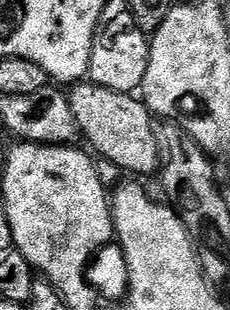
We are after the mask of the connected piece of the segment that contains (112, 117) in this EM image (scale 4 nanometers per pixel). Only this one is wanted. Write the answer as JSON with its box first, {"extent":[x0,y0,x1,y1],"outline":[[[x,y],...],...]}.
{"extent":[69,82,161,177],"outline":[[[80,82],[70,89],[69,99],[75,125],[82,139],[87,139],[105,159],[116,164],[123,172],[132,172],[132,177],[151,176],[161,168],[161,144],[151,129],[153,117],[142,99],[126,92],[105,90],[90,82]]]}

